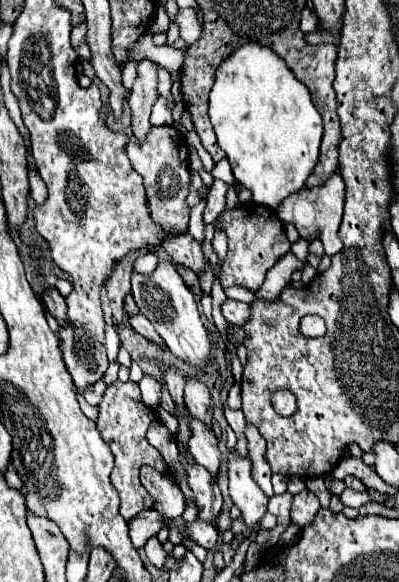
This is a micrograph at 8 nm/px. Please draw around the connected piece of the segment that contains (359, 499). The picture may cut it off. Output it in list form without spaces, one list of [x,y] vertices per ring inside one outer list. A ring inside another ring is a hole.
[[[346,488],[340,498],[344,500],[346,506],[352,506],[352,508],[360,508],[360,506],[372,502],[372,498],[370,498],[368,492],[354,492],[354,490],[350,490],[350,488]]]

